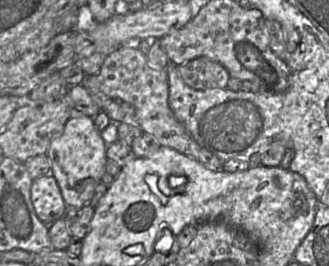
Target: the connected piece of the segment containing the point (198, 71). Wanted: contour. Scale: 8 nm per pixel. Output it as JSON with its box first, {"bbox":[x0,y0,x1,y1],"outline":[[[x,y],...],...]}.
{"bbox":[178,57,231,90],"outline":[[[206,57],[195,58],[178,68],[183,81],[195,90],[225,89],[231,78],[223,65]]]}

